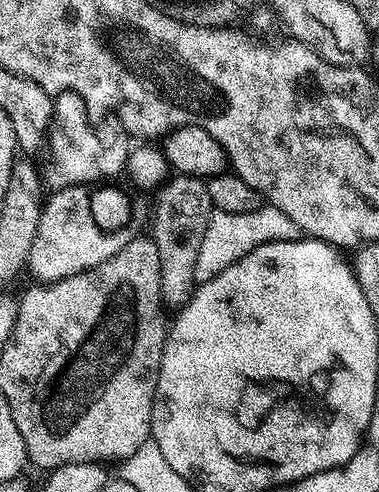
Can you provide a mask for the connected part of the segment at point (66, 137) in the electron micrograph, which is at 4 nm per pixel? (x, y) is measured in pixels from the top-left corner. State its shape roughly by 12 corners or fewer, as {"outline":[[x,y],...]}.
{"outline":[[56,93],[47,146],[62,181],[125,172],[127,148],[101,141],[85,99]]}

